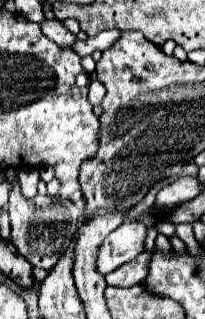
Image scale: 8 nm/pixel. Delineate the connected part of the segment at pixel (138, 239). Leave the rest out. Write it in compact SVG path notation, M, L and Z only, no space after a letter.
M140 221L122 223L116 231L110 233L110 237L102 243L98 253L98 271L100 273L112 273L124 263L130 263L144 251L146 241L146 225Z

